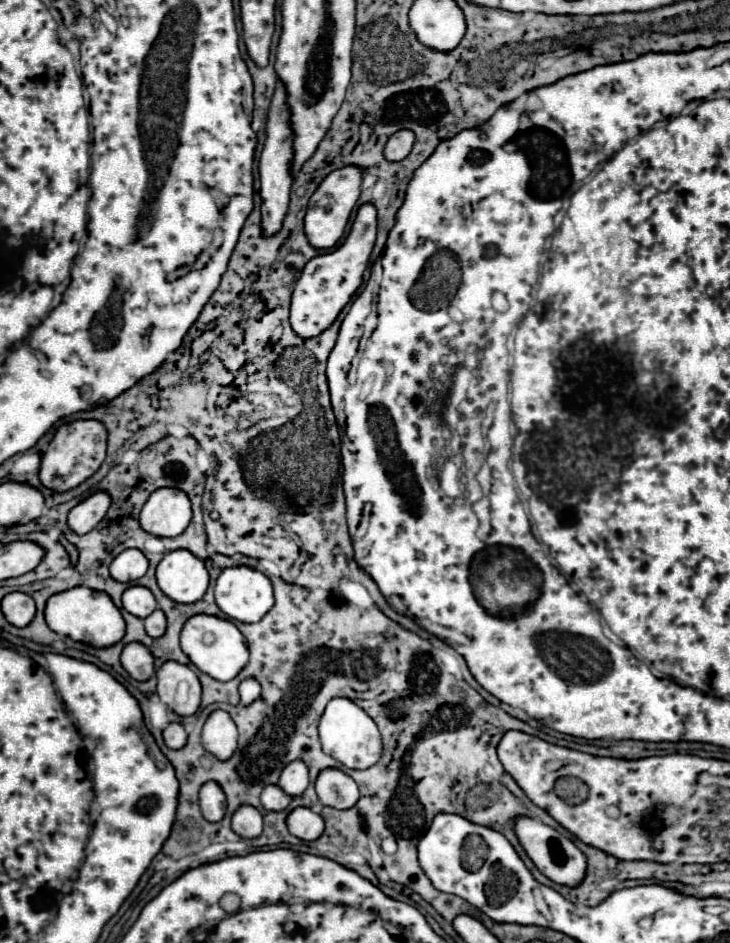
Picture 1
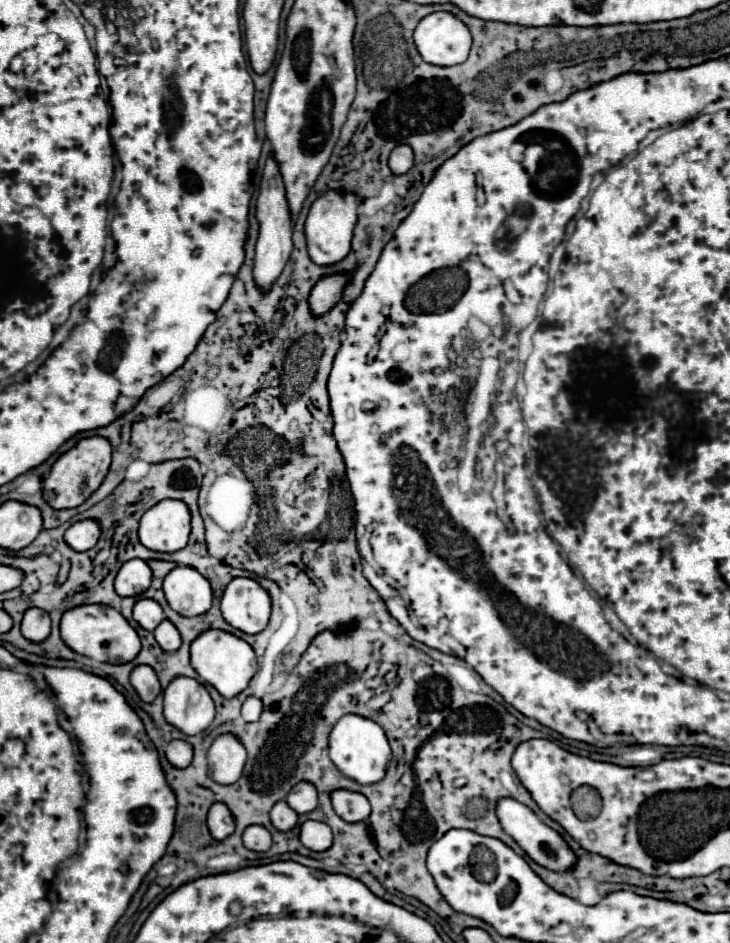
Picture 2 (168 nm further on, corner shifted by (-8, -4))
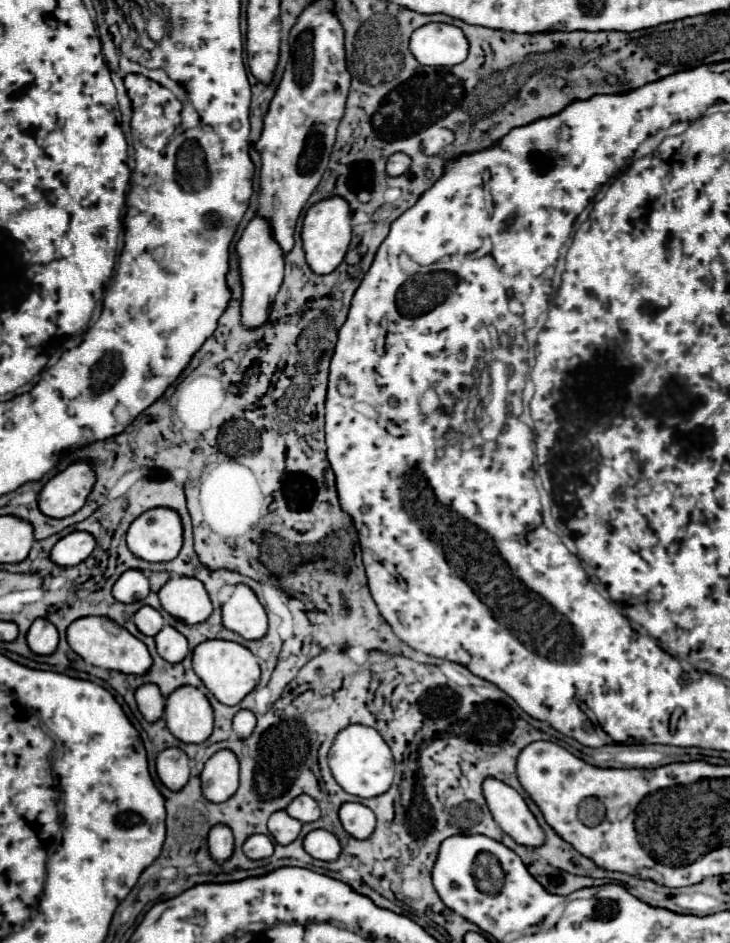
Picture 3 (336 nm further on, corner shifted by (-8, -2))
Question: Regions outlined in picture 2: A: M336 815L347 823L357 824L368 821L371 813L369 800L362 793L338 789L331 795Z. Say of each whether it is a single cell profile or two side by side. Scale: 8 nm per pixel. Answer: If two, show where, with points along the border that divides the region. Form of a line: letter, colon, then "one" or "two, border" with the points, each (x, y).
A: one

